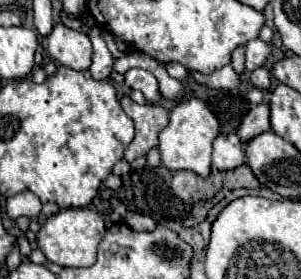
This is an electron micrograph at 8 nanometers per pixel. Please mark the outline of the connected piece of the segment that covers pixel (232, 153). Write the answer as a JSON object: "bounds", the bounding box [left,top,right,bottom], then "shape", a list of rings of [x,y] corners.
{"bounds":[213,133,245,171],"shape":[[[235,133],[219,135],[213,141],[213,167],[219,171],[229,171],[245,163],[241,141]]]}

